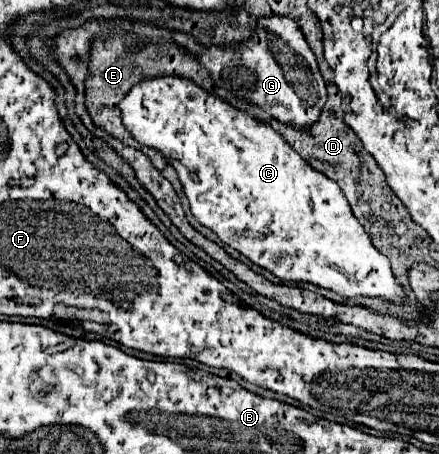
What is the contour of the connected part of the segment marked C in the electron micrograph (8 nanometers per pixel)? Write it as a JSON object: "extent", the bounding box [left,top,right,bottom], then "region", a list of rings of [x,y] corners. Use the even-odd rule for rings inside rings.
{"extent":[120,77,404,301],"region":[[[154,77],[138,83],[122,99],[120,109],[132,137],[142,145],[158,149],[174,165],[194,217],[252,263],[268,269],[282,281],[314,283],[342,297],[364,295],[402,301],[404,291],[392,275],[390,261],[372,245],[368,233],[352,215],[340,187],[304,163],[268,125],[258,123],[250,113],[234,109],[220,97],[180,77]]]}

